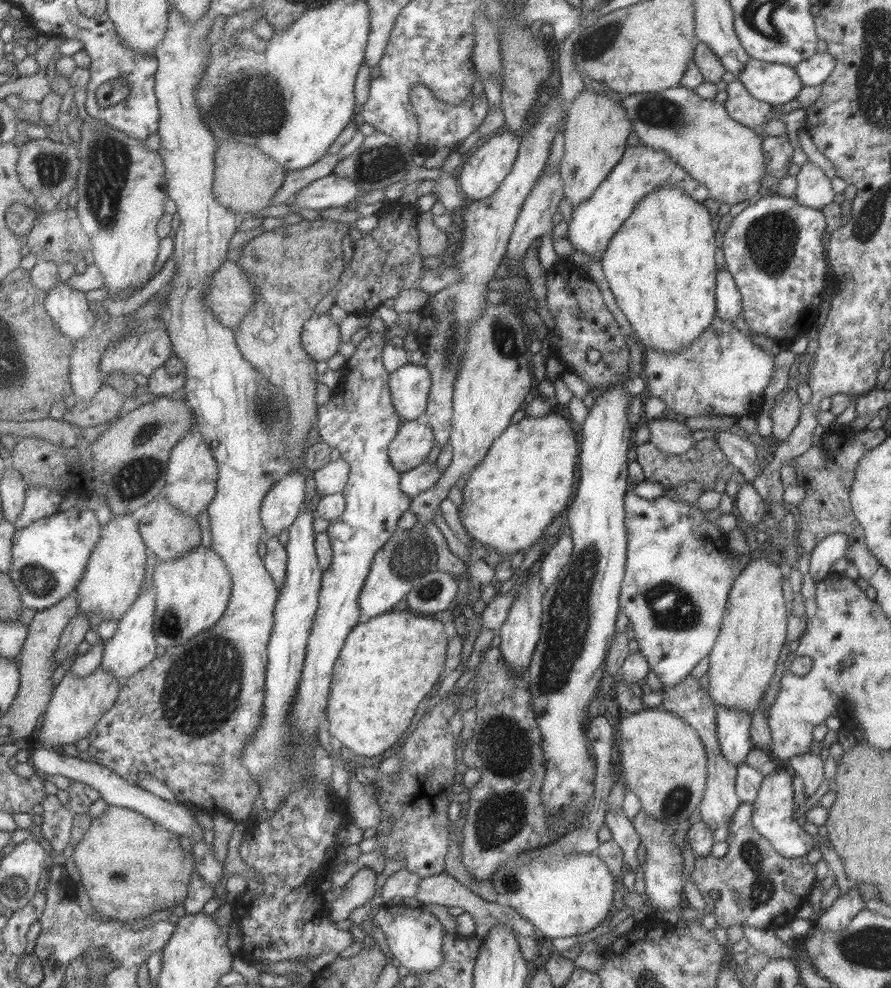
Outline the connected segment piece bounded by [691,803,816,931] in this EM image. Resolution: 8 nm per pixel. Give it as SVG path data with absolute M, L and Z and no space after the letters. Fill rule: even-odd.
M739 803L730 818L725 842L728 844L727 852L717 858L709 852L704 857L695 860L691 882L697 888L705 904L706 913L712 914L717 921L717 927L728 929L733 925L740 928L749 926L751 928L774 931L785 927L793 920L796 911L809 900L811 883L815 879L814 865L807 865L805 857L785 858L781 856L771 843L763 838L752 826L750 814L752 811L751 803ZM716 890L719 892L719 900L709 899L709 892Z

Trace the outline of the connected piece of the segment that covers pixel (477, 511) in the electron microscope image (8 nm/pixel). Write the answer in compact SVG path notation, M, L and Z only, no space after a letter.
M558 408L540 418L525 416L519 422L507 426L507 429L493 440L487 453L483 455L483 460L473 468L461 489L458 519L475 543L479 541L484 547L492 548L495 553L512 554L530 548L545 533L545 528L565 508L571 496L573 470L577 462L575 433L572 432L572 427L572 421Z

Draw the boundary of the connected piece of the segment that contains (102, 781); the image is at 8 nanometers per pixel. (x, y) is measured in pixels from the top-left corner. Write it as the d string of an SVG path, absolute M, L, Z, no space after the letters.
M41 747L35 749L35 751L29 751L28 763L32 766L35 772L38 772L44 777L49 777L53 774L59 774L59 776L65 776L69 780L75 782L82 782L91 788L94 788L100 796L101 800L104 800L111 806L118 806L133 810L156 822L159 826L169 829L171 832L177 833L179 836L184 835L189 838L193 838L193 841L201 839L202 829L199 824L193 819L193 815L181 805L180 802L170 803L135 784L129 784L125 782L125 779L121 779L118 774L110 771L108 768L101 766L93 761L83 761L78 757L70 757L62 752L53 751Z

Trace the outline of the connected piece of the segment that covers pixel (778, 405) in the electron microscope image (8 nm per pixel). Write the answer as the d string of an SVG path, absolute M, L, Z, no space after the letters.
M786 386L777 395L777 402L771 406L769 412L769 418L773 423L771 436L779 441L787 440L793 428L797 426L801 408L795 390Z

